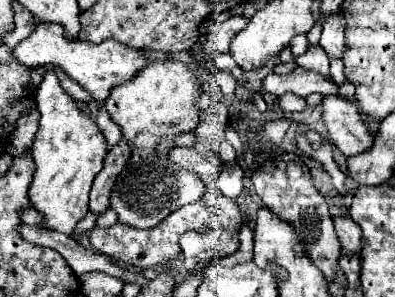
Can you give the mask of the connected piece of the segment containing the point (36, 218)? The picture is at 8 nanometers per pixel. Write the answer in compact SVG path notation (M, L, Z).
M32 207L22 209L20 211L20 219L25 224L42 228L42 215Z

